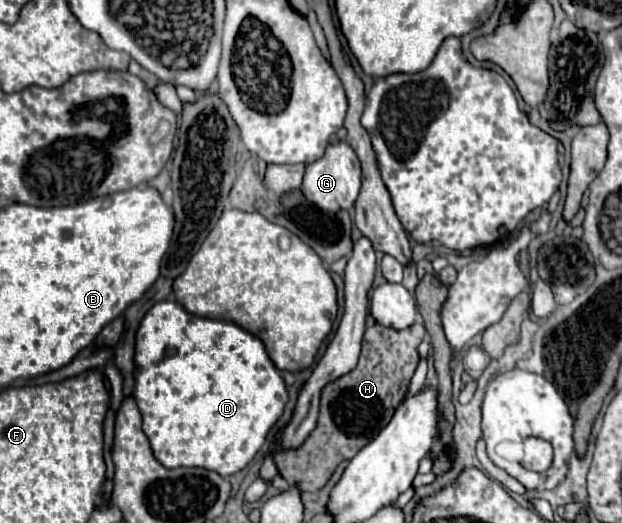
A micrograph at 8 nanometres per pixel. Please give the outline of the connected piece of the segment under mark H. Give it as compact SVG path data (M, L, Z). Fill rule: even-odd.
M420 321L404 331L396 331L380 323L370 323L366 327L362 355L356 369L322 389L318 425L308 441L296 451L272 451L280 475L290 485L298 485L302 491L320 491L340 461L352 459L384 429L384 425L388 425L398 403L402 403L408 393L410 379L420 361L418 345L424 335L426 329Z

